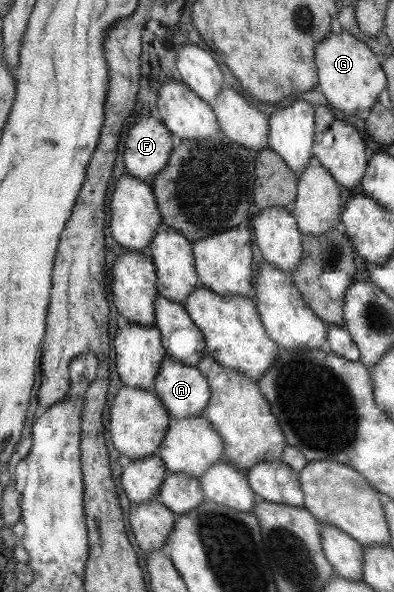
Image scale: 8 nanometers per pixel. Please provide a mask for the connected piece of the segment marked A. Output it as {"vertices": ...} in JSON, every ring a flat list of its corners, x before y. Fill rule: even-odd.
{"vertices":[[169,357,163,359,153,393,176,420,202,415,211,397,209,382,200,370]]}

